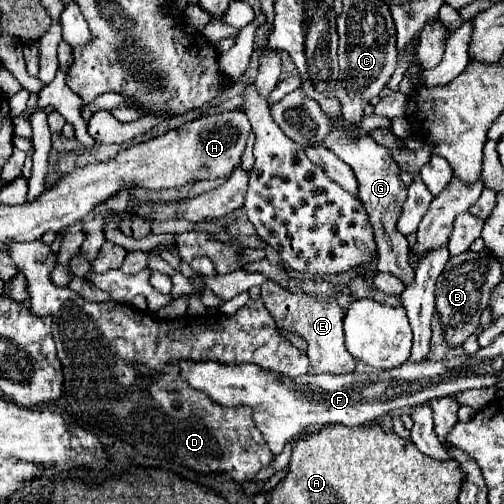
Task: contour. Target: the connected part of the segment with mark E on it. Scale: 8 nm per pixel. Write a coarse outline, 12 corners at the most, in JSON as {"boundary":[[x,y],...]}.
{"boundary":[[275,281],[261,299],[277,327],[307,343],[309,375],[353,373],[339,291],[321,301]]}

